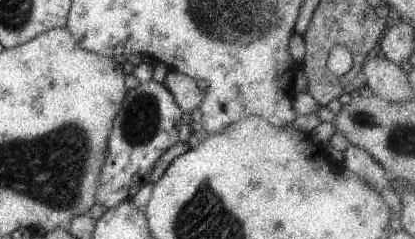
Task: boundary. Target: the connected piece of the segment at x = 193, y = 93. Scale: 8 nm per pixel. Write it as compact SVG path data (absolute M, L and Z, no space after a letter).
M175 70L166 72L162 85L172 94L181 111L189 114L192 109L199 107L205 96L204 91L200 90L196 85L195 79Z

